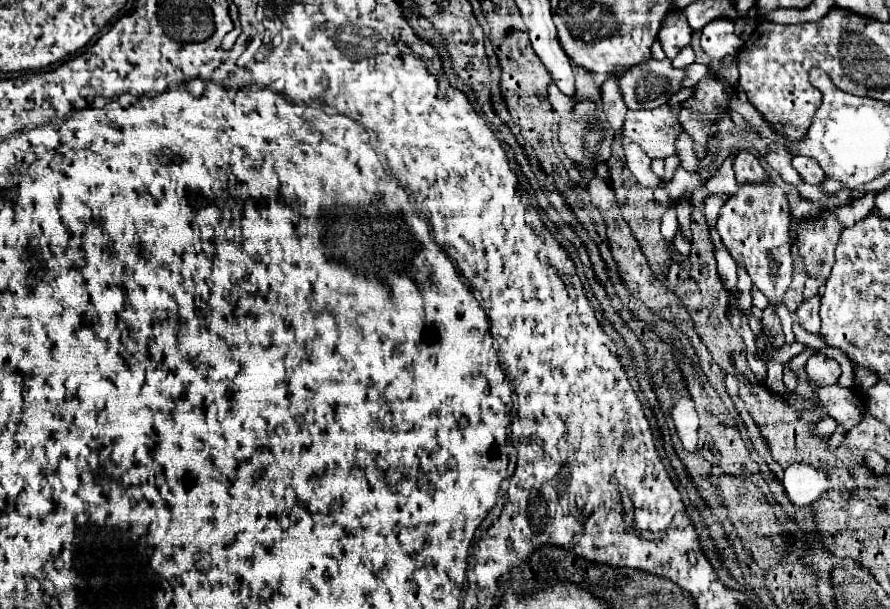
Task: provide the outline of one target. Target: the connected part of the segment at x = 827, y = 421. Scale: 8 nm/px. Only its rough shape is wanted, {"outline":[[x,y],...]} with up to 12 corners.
{"outline":[[828,415],[816,423],[814,435],[828,439],[836,433],[838,421]]}

